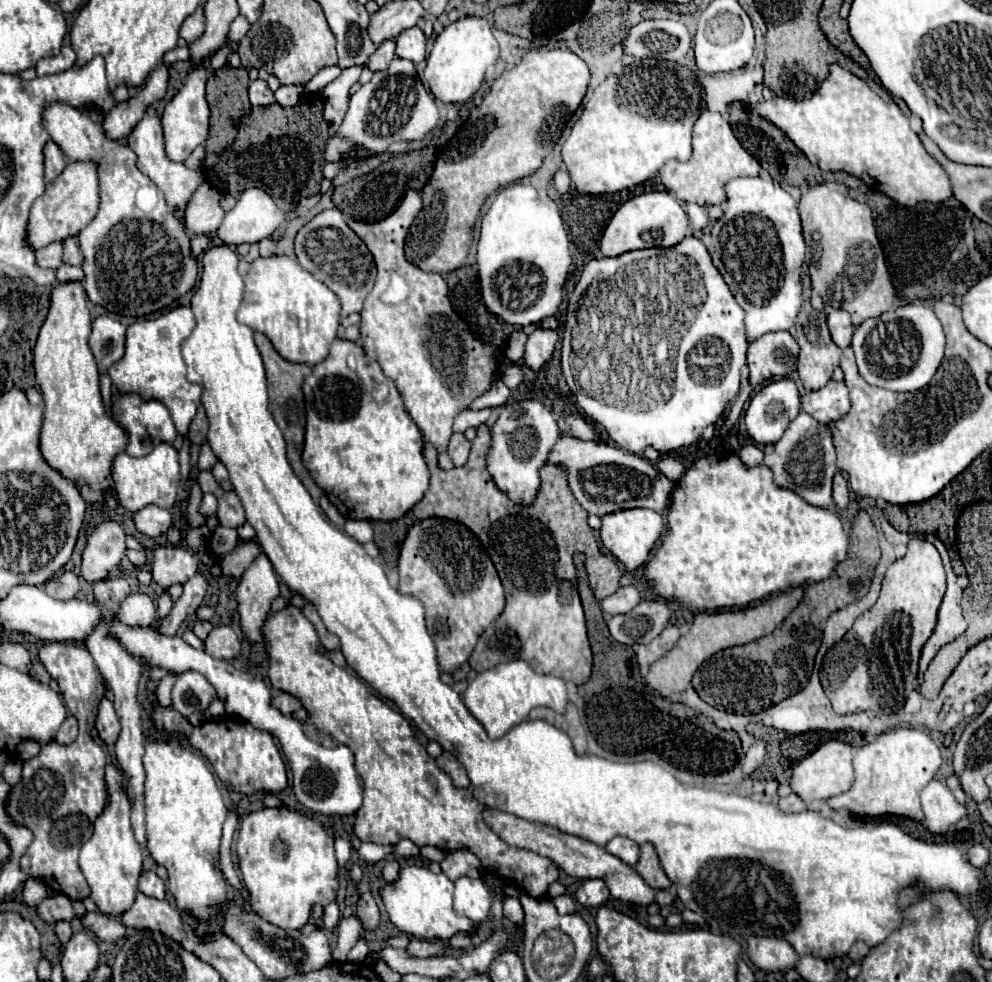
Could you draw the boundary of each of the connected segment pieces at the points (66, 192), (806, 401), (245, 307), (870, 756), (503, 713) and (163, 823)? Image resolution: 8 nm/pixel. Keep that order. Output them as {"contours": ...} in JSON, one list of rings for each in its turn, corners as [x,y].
{"contours":[[[[69,162],[65,172],[47,186],[47,192],[35,200],[27,222],[27,244],[33,250],[45,248],[67,236],[77,236],[85,228],[99,208],[97,166],[91,162]]],[[[833,382],[801,397],[801,410],[821,422],[837,422],[849,412],[849,394],[843,382]]],[[[269,256],[251,262],[237,320],[255,332],[263,332],[285,360],[315,366],[325,360],[331,342],[337,338],[339,310],[341,302],[335,292],[303,270],[297,260]]],[[[895,728],[883,732],[875,742],[865,744],[863,748],[857,750],[853,758],[855,768],[853,786],[845,794],[829,798],[827,804],[833,810],[845,808],[853,814],[863,816],[895,814],[921,822],[923,810],[919,804],[919,794],[925,788],[925,784],[929,784],[929,780],[935,778],[935,774],[941,768],[941,762],[943,762],[941,752],[927,732],[915,728]]],[[[511,660],[497,664],[485,672],[479,672],[477,678],[465,690],[463,702],[469,712],[483,724],[491,738],[501,738],[511,726],[523,722],[537,706],[545,706],[563,714],[567,698],[565,682],[561,678],[537,674],[525,660]]],[[[151,738],[145,740],[145,756],[143,766],[147,772],[145,780],[145,804],[147,804],[147,848],[157,864],[163,864],[169,872],[169,890],[175,896],[179,908],[189,910],[193,916],[201,920],[211,920],[225,904],[225,882],[223,874],[217,866],[219,862],[219,844],[221,844],[221,826],[227,818],[227,808],[223,804],[217,782],[207,768],[203,756],[189,750],[189,746],[181,746],[177,738]]]]}

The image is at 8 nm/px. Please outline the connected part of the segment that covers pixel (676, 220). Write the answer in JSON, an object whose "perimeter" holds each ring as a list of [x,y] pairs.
{"perimeter":[[[669,192],[639,194],[617,208],[601,238],[601,252],[605,256],[619,256],[641,248],[671,248],[677,246],[689,232],[689,218],[679,202]]]}

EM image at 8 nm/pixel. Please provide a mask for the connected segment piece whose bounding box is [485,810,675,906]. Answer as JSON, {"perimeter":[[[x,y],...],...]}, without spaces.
{"perimeter":[[[485,810],[485,822],[493,828],[493,832],[497,832],[509,846],[515,848],[525,848],[531,850],[539,856],[551,858],[561,870],[565,870],[569,876],[587,880],[587,878],[599,878],[607,884],[609,892],[613,898],[623,900],[623,902],[633,902],[639,906],[649,906],[651,902],[657,902],[659,906],[669,906],[675,902],[675,896],[668,890],[653,890],[645,884],[645,880],[629,866],[625,864],[621,858],[609,854],[605,848],[595,846],[589,840],[571,836],[571,834],[563,834],[557,828],[539,824],[539,822],[529,822],[523,818],[517,818],[513,814],[505,814],[499,810]]]}

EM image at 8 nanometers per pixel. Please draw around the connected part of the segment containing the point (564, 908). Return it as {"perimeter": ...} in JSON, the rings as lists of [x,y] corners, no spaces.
{"perimeter":[[[557,896],[555,898],[555,908],[559,914],[573,914],[575,912],[575,902],[571,896]]]}

